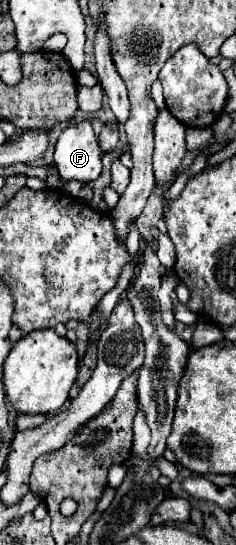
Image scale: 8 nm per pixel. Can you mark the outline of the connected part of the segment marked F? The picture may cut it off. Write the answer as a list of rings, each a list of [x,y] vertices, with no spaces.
[[[89,120],[61,132],[55,146],[55,166],[65,180],[89,182],[101,174],[101,148]]]

